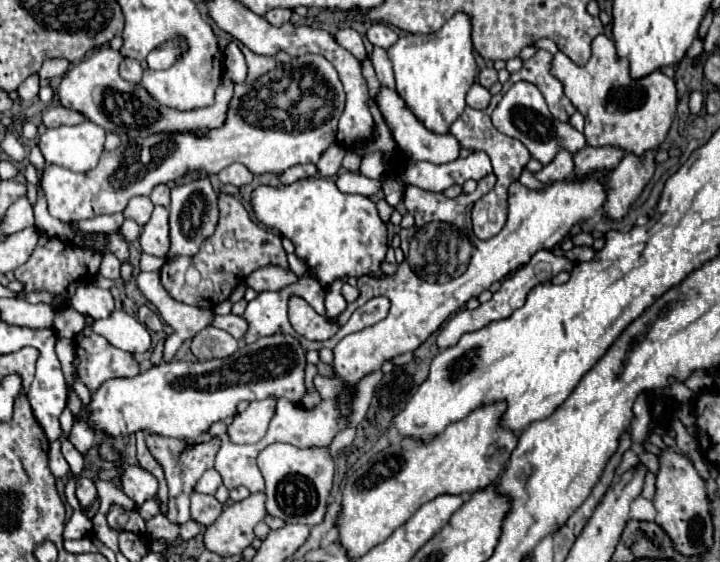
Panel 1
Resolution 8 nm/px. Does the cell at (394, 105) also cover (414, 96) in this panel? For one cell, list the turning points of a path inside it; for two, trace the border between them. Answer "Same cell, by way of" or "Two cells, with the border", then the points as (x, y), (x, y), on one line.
Two cells, with the border (395, 89), (404, 99), (406, 106), (412, 111), (412, 114), (430, 132), (441, 135), (449, 133)

